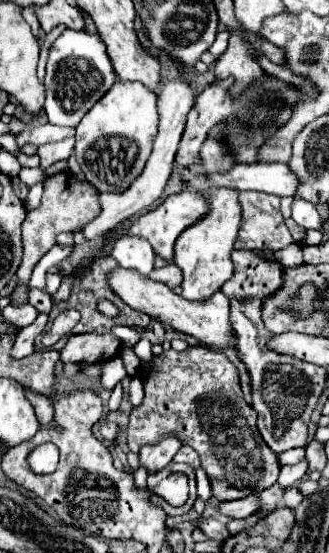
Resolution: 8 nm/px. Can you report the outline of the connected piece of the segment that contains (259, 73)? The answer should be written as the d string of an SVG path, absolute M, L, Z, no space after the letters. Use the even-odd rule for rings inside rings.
M232 32L228 50L216 62L216 78L222 80L232 74L236 80L234 86L230 88L232 96L238 96L240 92L244 92L254 80L264 78L264 70L252 58L252 52L254 52L254 48L246 42L244 34Z

